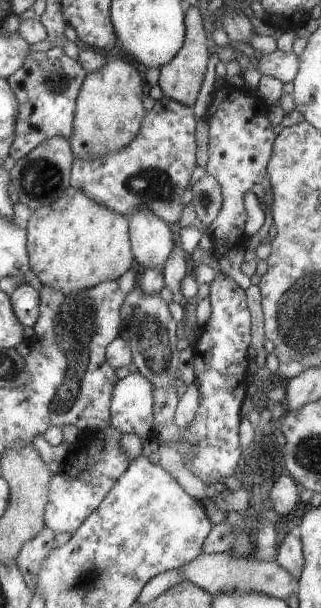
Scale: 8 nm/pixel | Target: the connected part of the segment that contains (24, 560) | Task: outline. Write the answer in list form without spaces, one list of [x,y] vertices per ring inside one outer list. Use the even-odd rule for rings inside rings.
[[[41,528],[41,531],[17,553],[18,571],[31,592],[35,590],[35,577],[37,577],[37,569],[41,565],[41,559],[57,544],[53,538],[53,532],[51,528]]]

